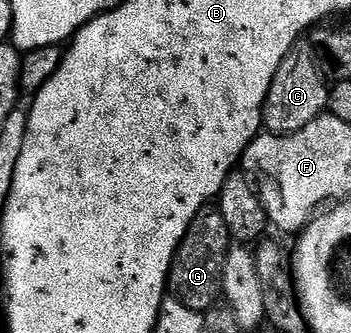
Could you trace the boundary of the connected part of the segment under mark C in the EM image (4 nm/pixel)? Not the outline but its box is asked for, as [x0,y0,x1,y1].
[262,40,330,135]

